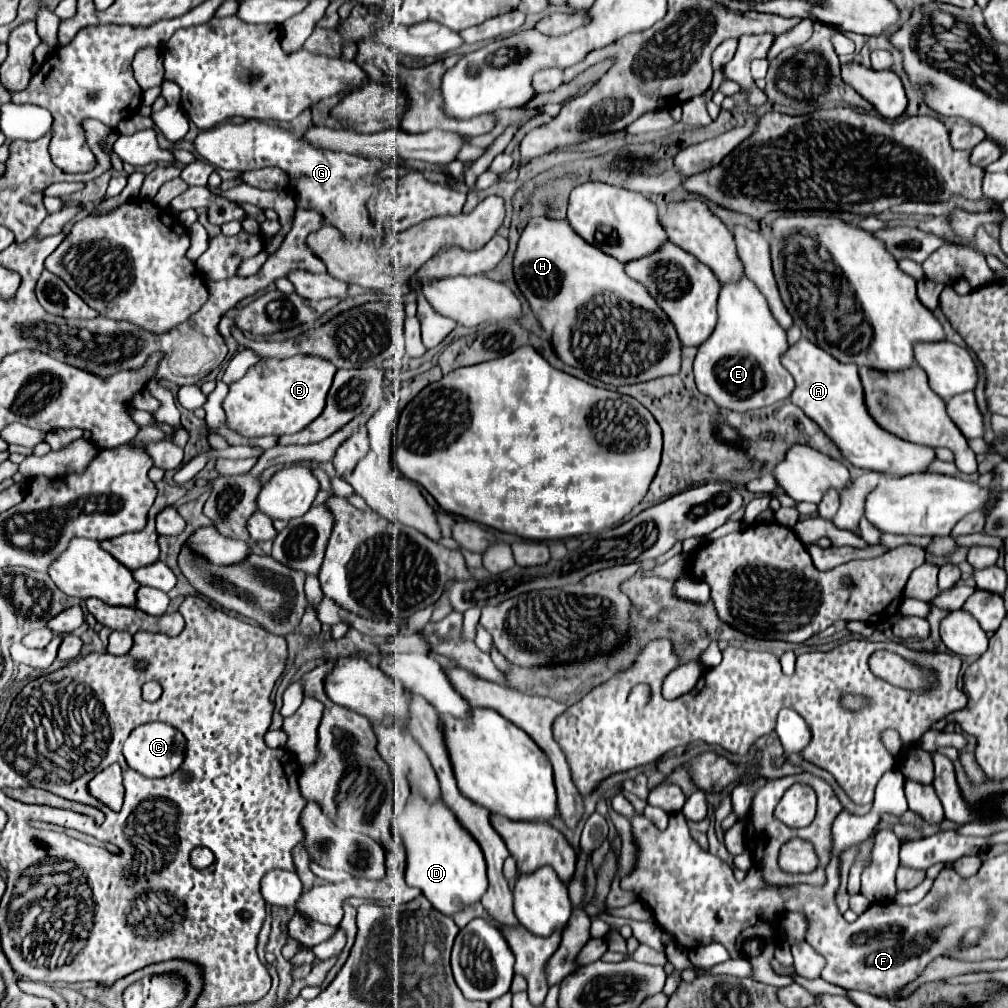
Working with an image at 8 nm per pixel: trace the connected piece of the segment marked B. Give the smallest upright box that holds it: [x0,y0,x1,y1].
[224,356,334,438]

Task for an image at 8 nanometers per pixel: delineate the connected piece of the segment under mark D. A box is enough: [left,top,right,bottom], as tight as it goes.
[394,788,488,916]

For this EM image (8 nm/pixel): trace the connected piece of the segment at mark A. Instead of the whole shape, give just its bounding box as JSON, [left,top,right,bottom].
[782,338,934,476]

